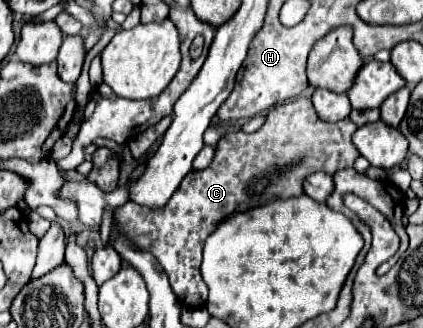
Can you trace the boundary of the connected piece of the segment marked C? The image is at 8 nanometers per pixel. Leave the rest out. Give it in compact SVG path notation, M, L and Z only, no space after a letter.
M298 97L278 105L258 131L238 131L222 137L212 163L202 171L188 173L164 209L144 209L132 201L120 207L116 211L118 231L126 233L136 247L150 251L160 261L172 291L184 305L204 305L208 287L200 275L202 249L216 225L232 213L262 207L278 197L302 195L302 183L310 173L324 171L334 175L340 169L352 167L358 157L352 143L356 129L350 119L336 123L322 121L312 99Z

